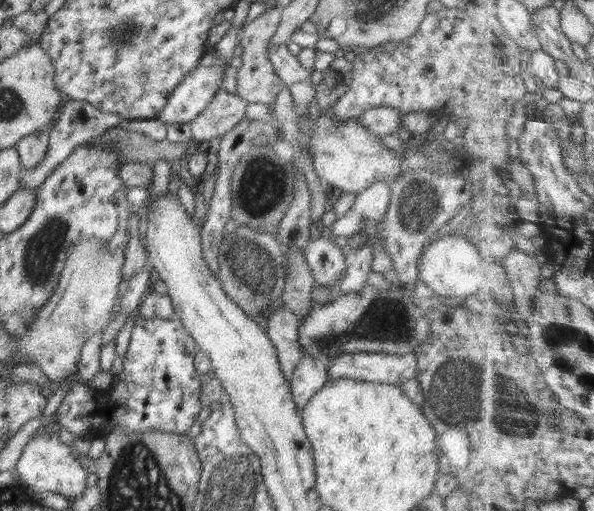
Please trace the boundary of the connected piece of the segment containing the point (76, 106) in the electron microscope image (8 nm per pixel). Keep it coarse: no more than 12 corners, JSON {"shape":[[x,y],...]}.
{"shape":[[67,99],[48,129],[46,157],[20,172],[38,188],[76,149],[113,132],[121,115]]}

